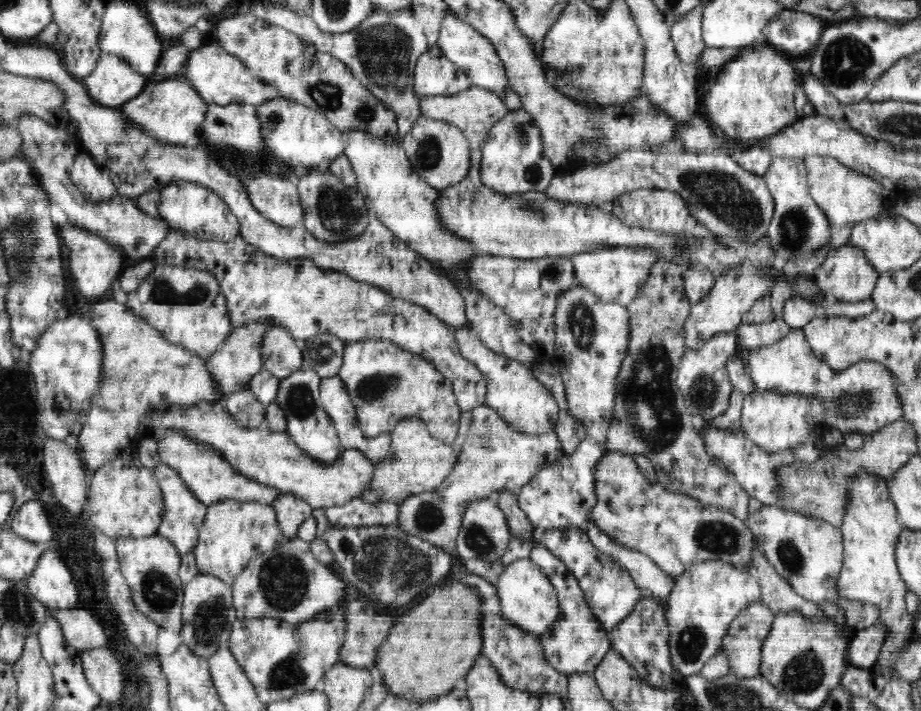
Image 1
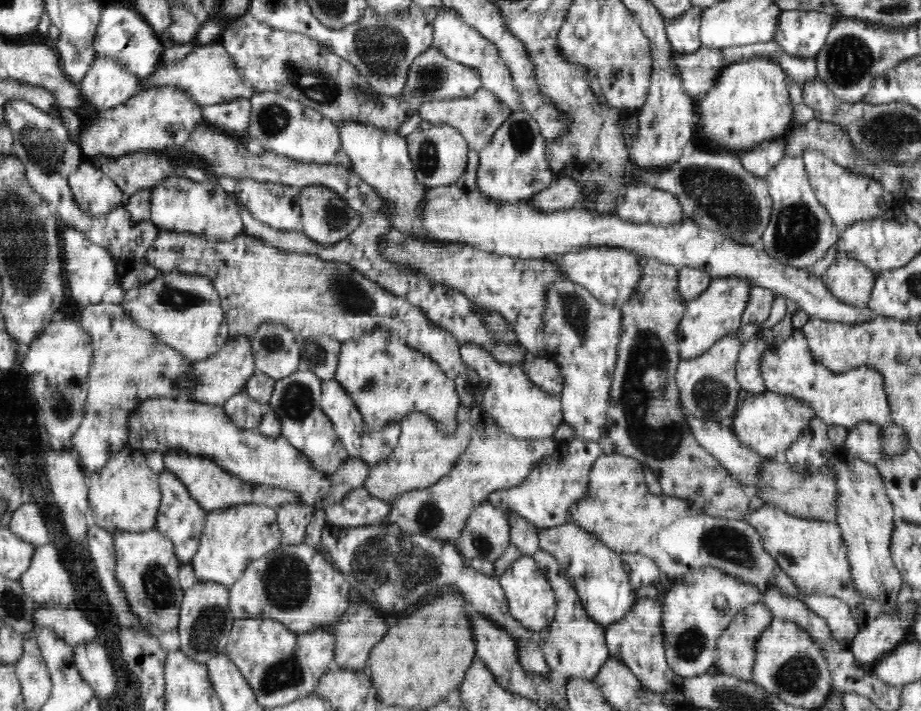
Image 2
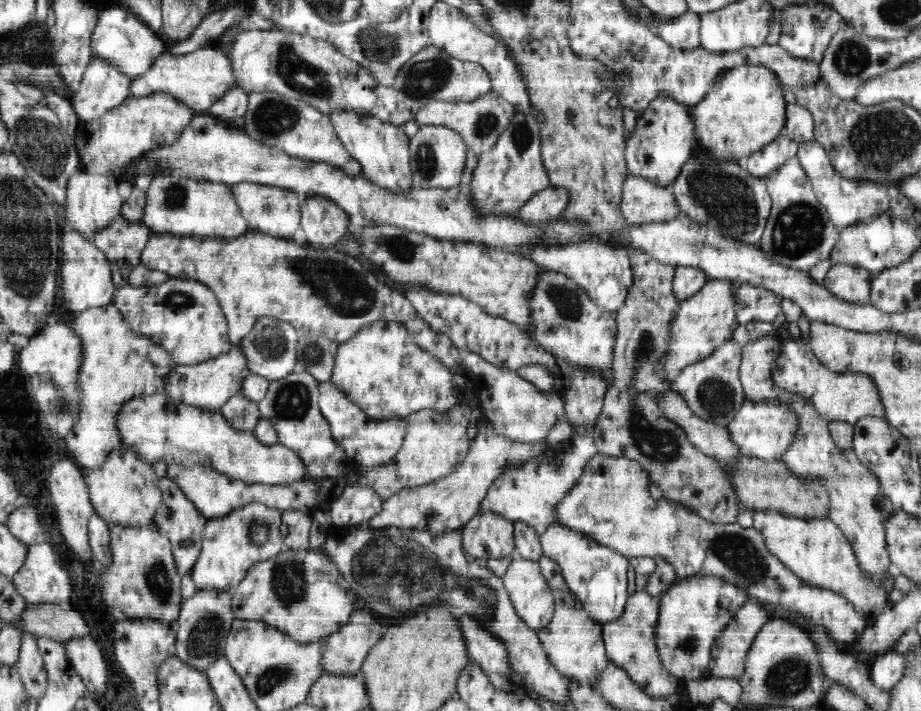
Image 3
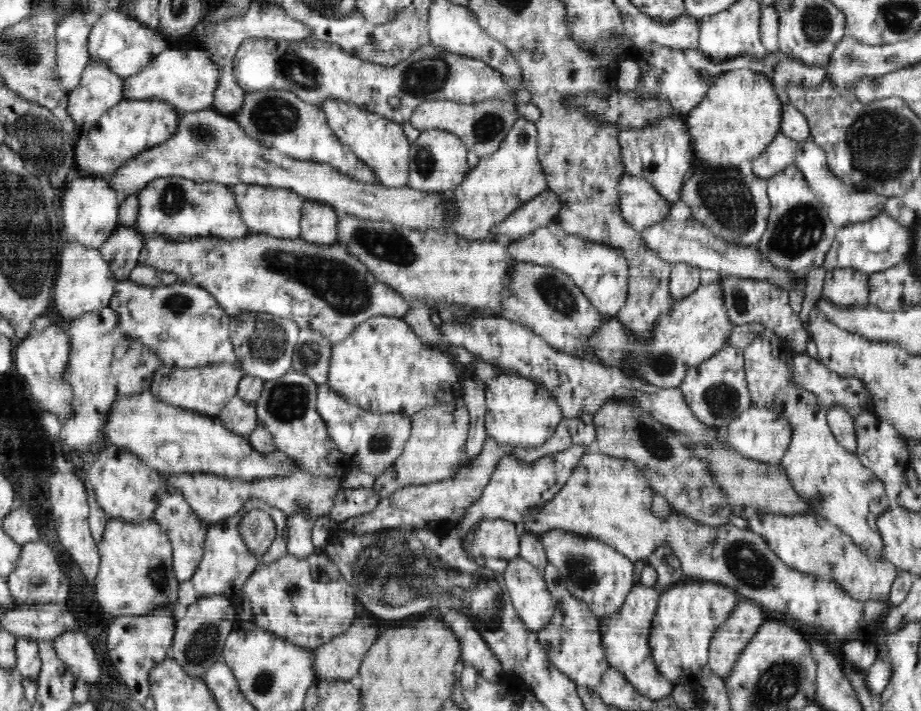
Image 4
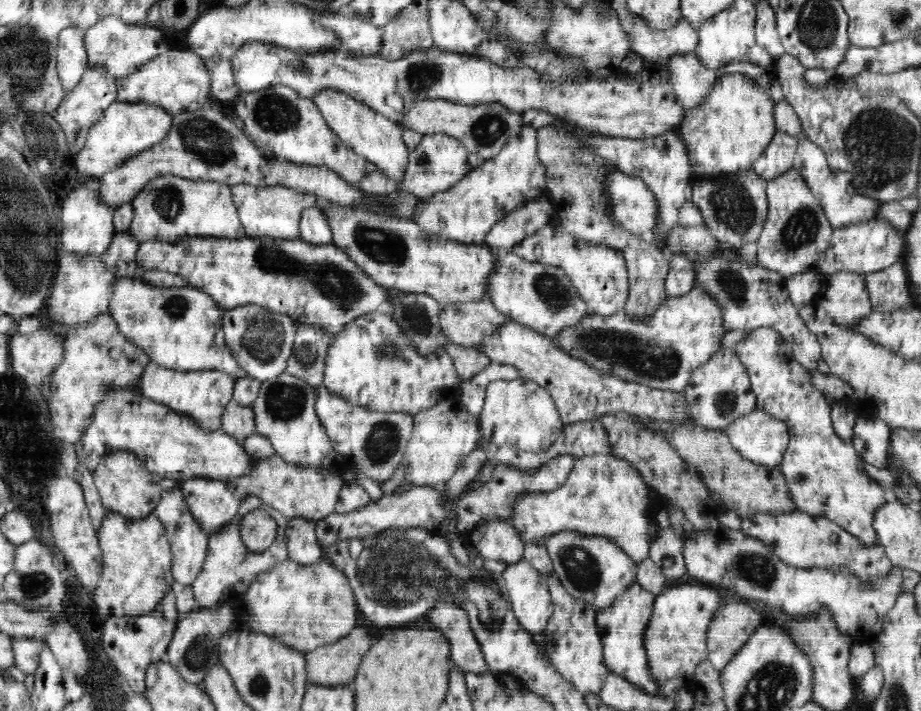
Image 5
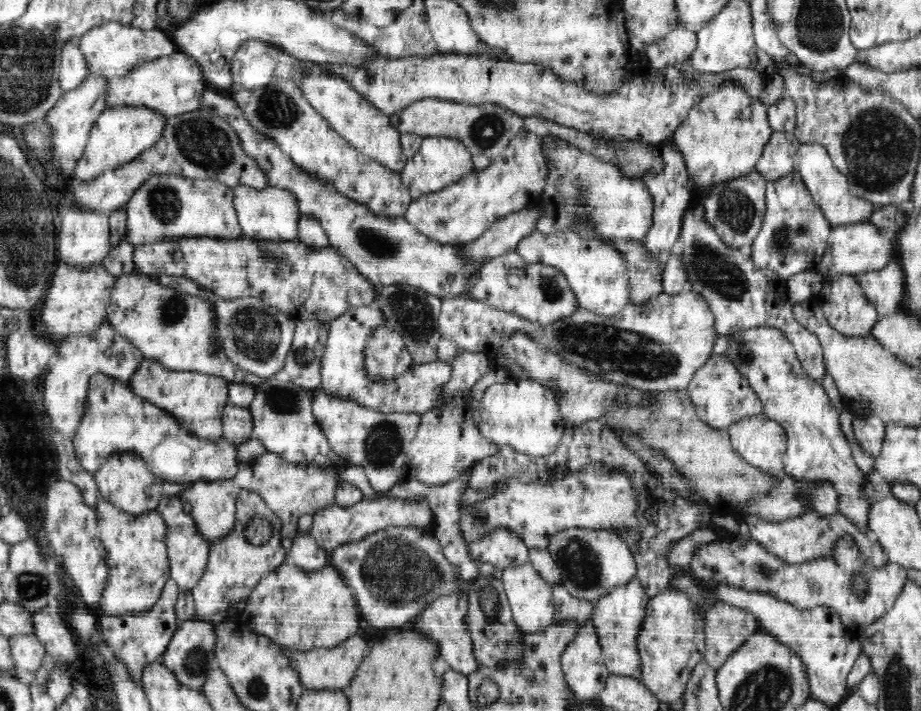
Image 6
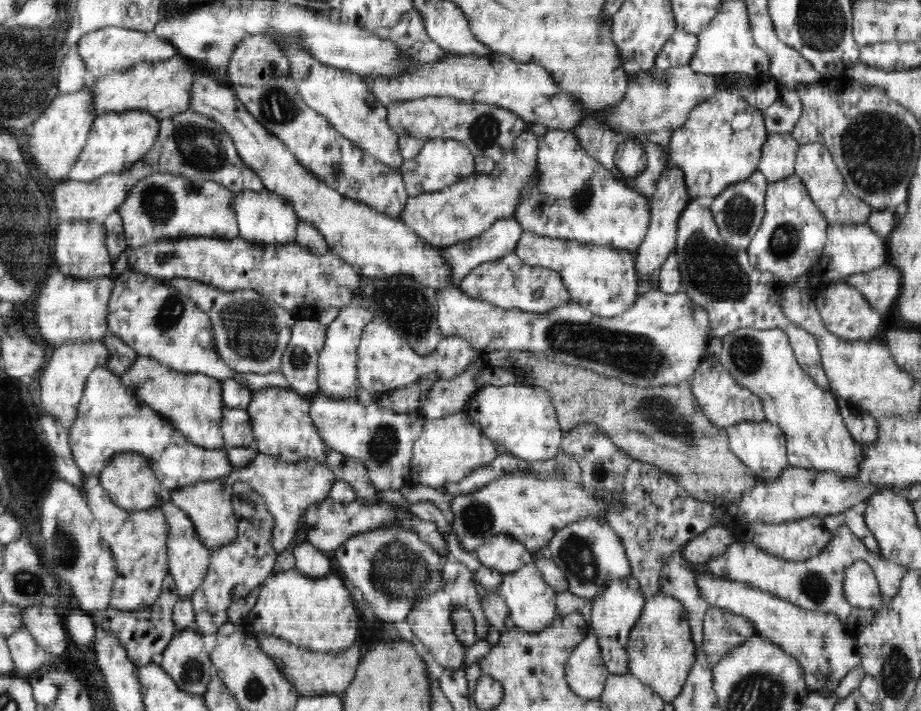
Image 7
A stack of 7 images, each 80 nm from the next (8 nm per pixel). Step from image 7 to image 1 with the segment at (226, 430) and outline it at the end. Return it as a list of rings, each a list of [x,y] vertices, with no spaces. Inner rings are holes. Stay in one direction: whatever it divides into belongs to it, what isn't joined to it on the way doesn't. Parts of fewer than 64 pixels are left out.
[[[248,385],[229,394],[224,405],[240,427],[256,428],[265,423],[266,406],[254,396]]]

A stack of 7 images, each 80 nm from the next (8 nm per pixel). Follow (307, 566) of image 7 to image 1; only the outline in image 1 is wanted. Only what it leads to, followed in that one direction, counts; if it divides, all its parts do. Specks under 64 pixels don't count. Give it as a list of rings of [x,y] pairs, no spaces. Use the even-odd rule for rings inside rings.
[[[279,492],[272,502],[278,520],[279,528],[284,533],[285,540],[295,539],[298,527],[306,519],[312,517],[313,508],[304,499],[292,494]]]

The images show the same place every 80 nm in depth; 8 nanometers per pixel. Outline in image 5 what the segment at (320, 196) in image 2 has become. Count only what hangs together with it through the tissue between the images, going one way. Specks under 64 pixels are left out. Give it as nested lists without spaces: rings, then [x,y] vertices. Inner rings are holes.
[[[315,206],[303,210],[299,224],[299,238],[314,245],[332,244],[332,229],[323,209]]]

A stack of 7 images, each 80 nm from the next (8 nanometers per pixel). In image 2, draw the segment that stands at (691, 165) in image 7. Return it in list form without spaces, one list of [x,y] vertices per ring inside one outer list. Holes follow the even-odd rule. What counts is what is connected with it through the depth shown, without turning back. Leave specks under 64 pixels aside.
[[[752,56],[744,62],[730,63],[723,67],[709,92],[698,99],[696,114],[699,118],[698,129],[706,139],[709,150],[738,155],[764,142],[776,140],[782,137],[794,122],[794,105],[788,90],[787,74],[777,62],[767,56]]]

